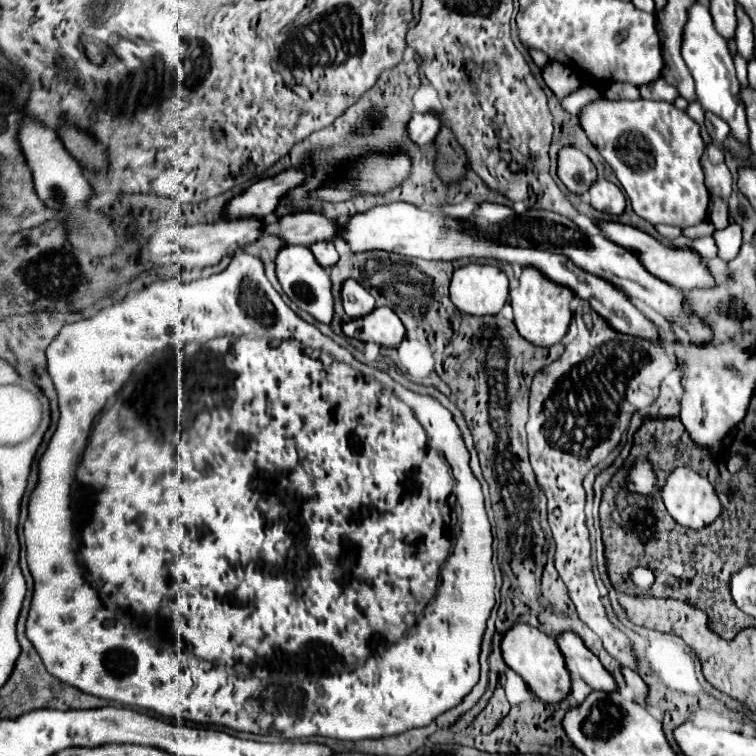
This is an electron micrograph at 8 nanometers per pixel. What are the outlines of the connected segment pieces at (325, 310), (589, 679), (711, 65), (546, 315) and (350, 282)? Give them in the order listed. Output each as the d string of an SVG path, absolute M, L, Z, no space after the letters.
M284 245L276 255L276 277L284 289L284 293L304 311L308 311L316 321L330 323L332 321L332 285L328 273L316 263L312 251L304 245Z
M562 633L556 641L558 641L560 651L566 657L568 669L574 675L584 679L596 691L606 691L606 693L616 691L618 685L614 681L612 673L602 667L600 659L596 659L596 655L586 649L586 645L582 643L582 639L578 635Z
M692 3L688 7L688 23L684 25L684 43L682 43L682 55L684 63L688 65L694 85L696 85L696 97L700 105L718 117L722 117L730 129L732 135L744 143L748 143L748 125L746 125L746 113L744 105L738 97L738 79L734 71L734 63L730 57L730 49L726 45L726 39L720 39L720 33L714 29L712 15L704 3Z
M524 267L518 281L520 281L520 287L512 289L510 303L514 309L514 323L520 335L540 347L550 347L560 343L568 331L568 323L572 317L572 311L570 311L570 303L574 299L572 289L558 283L548 283L548 279L544 279L540 271L532 271L532 267Z
M346 279L342 283L342 305L348 317L362 317L376 307L374 297L356 279Z

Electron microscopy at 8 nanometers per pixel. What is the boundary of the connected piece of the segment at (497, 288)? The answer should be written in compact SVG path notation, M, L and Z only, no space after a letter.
M470 263L454 271L450 283L452 303L472 315L494 315L508 297L508 277L486 263Z

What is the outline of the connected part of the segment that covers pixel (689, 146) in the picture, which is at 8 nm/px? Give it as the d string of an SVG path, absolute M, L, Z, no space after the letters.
M598 99L582 109L580 125L614 169L636 215L650 223L690 227L706 221L710 193L704 185L700 157L704 139L700 125L686 111L666 101Z

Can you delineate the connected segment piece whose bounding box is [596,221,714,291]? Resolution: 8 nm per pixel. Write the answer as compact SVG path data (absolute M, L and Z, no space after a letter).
M596 221L598 229L614 243L628 247L628 251L636 251L636 257L640 259L640 263L644 263L644 267L648 267L648 271L652 271L656 277L664 279L664 283L672 283L672 287L680 287L682 291L690 291L696 287L712 287L714 279L710 277L710 273L706 271L704 261L688 251L688 249L672 249L672 247L664 247L660 241L656 241L652 235L632 227L632 225L624 225L618 221Z

